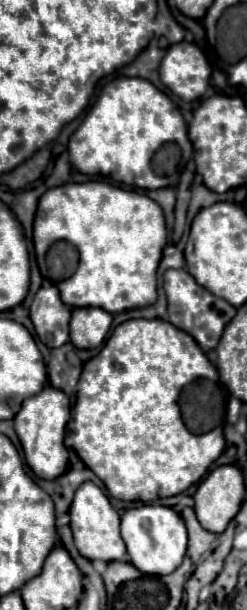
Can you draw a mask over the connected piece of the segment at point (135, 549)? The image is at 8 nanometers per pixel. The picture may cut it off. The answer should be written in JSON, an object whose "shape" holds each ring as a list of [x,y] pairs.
{"shape":[[[147,504],[147,506],[125,510],[125,514],[121,516],[121,534],[127,544],[127,554],[131,558],[131,564],[145,574],[165,576],[171,574],[183,562],[187,550],[185,522],[169,506]]]}

